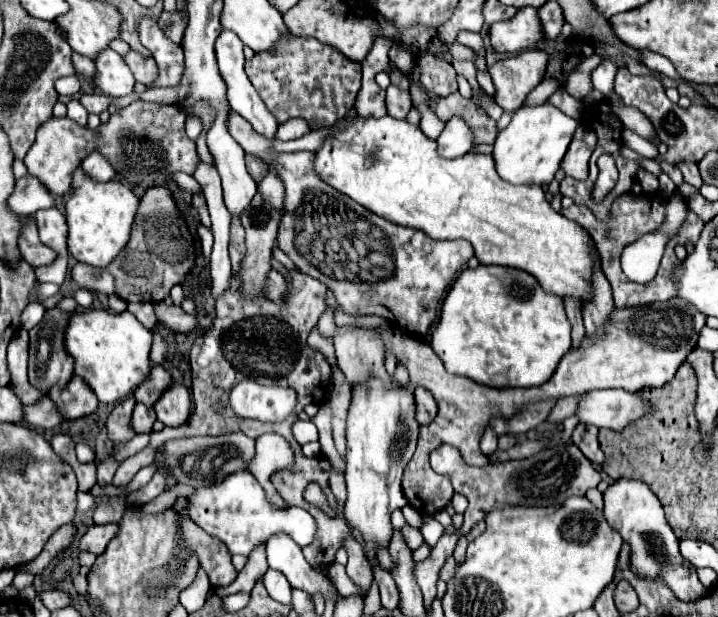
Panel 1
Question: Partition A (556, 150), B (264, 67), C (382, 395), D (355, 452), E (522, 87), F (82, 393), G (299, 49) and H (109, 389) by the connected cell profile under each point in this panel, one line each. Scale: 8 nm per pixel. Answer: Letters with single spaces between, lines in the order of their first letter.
A
B G
C D
E
F
H

